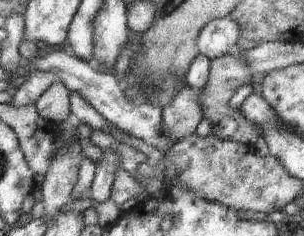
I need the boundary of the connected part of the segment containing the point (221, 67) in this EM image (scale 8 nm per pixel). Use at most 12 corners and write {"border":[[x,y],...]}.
{"border":[[242,56],[210,60],[203,118],[221,140],[253,146],[261,135],[228,101],[245,83]]}

